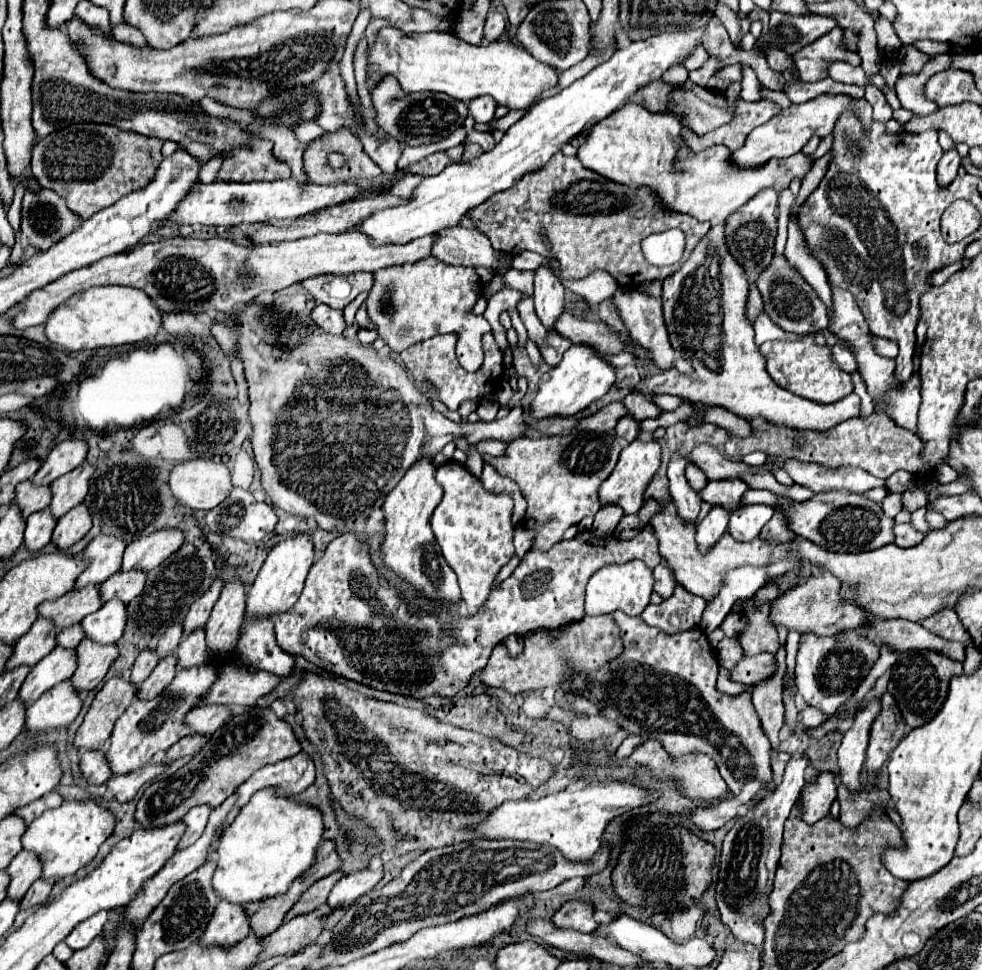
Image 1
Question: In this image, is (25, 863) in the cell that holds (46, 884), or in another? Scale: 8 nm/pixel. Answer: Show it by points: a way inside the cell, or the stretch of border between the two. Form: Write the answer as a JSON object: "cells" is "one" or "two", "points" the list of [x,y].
{"cells":"two","points":[[21,900],[22,897],[24,897],[24,895],[28,892],[28,889],[30,889],[30,887],[39,878],[41,878]]}

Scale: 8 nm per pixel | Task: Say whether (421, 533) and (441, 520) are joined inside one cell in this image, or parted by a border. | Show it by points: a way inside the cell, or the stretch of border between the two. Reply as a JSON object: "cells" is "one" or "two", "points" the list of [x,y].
{"cells":"two","points":[[437,468],[435,478],[442,486],[443,499],[432,515],[431,528],[443,558],[456,574],[459,590],[461,591],[461,601]]}

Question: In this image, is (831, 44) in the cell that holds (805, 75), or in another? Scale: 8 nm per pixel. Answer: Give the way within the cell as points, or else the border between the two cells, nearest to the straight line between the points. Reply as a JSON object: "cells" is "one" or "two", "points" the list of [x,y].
{"cells":"one","points":[[816,59]]}

